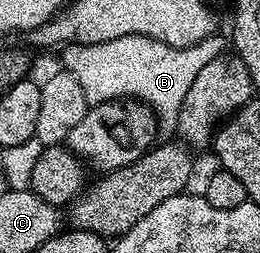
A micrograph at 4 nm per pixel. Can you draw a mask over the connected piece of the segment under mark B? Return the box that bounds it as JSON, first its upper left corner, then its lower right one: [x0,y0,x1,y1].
[61,35,227,137]

